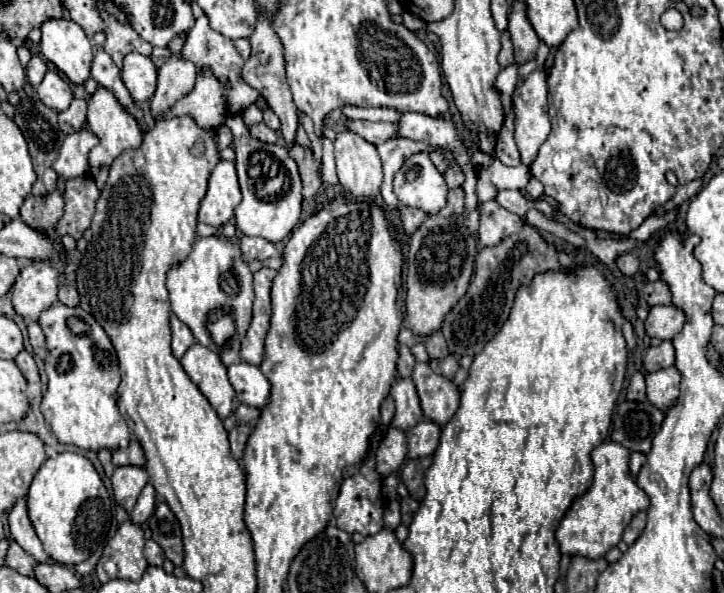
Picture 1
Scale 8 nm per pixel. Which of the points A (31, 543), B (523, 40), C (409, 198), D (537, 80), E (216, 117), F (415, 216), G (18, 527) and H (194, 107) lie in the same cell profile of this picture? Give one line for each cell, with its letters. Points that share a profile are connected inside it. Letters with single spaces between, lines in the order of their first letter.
A G
B
C
D
E H
F

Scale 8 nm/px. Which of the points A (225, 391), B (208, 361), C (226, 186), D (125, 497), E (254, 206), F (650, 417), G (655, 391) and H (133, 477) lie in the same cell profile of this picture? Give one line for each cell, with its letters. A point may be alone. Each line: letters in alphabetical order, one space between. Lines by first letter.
A B
C
D H
E
F
G

